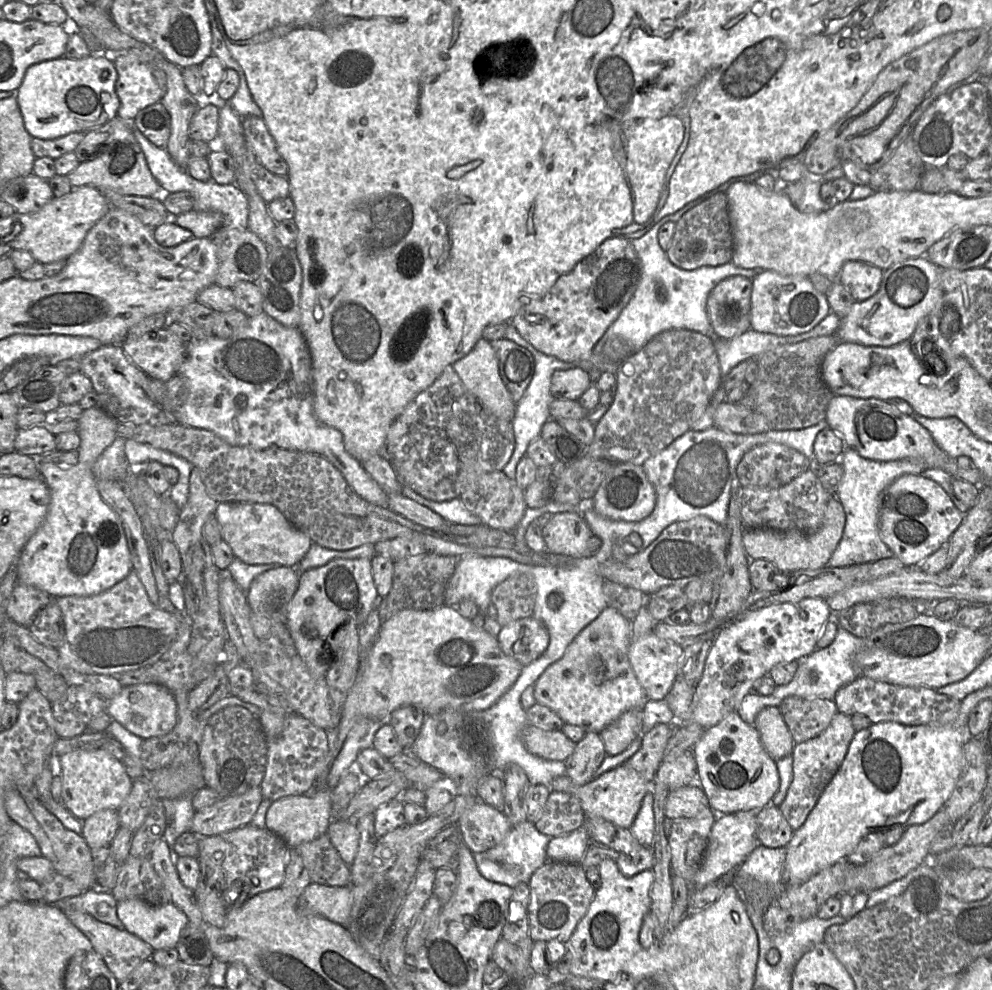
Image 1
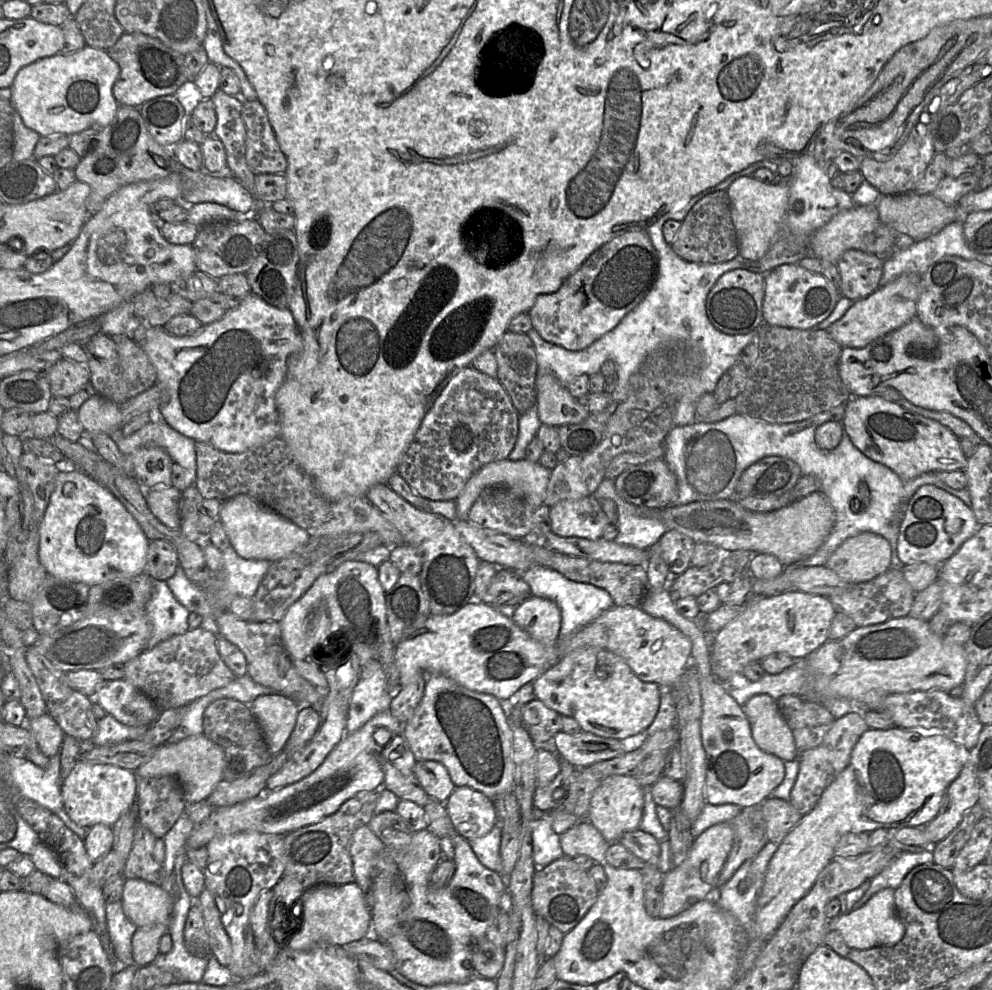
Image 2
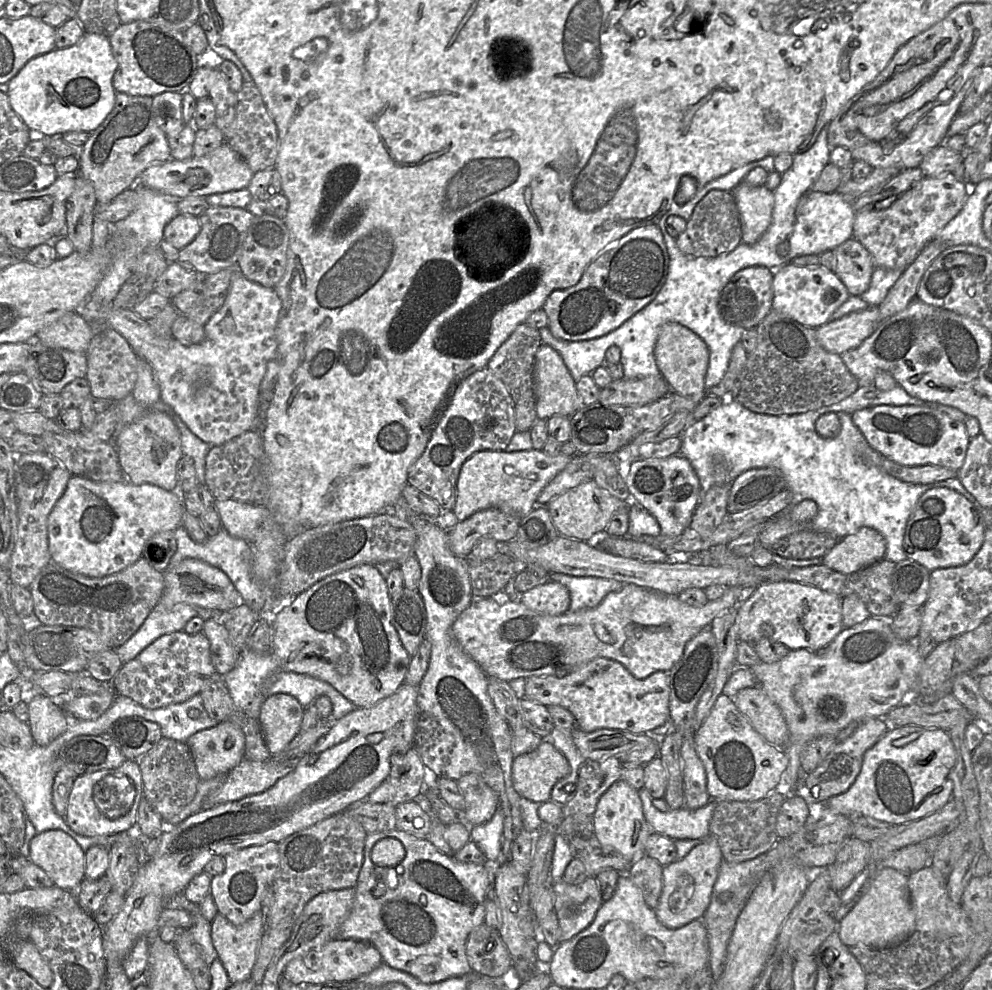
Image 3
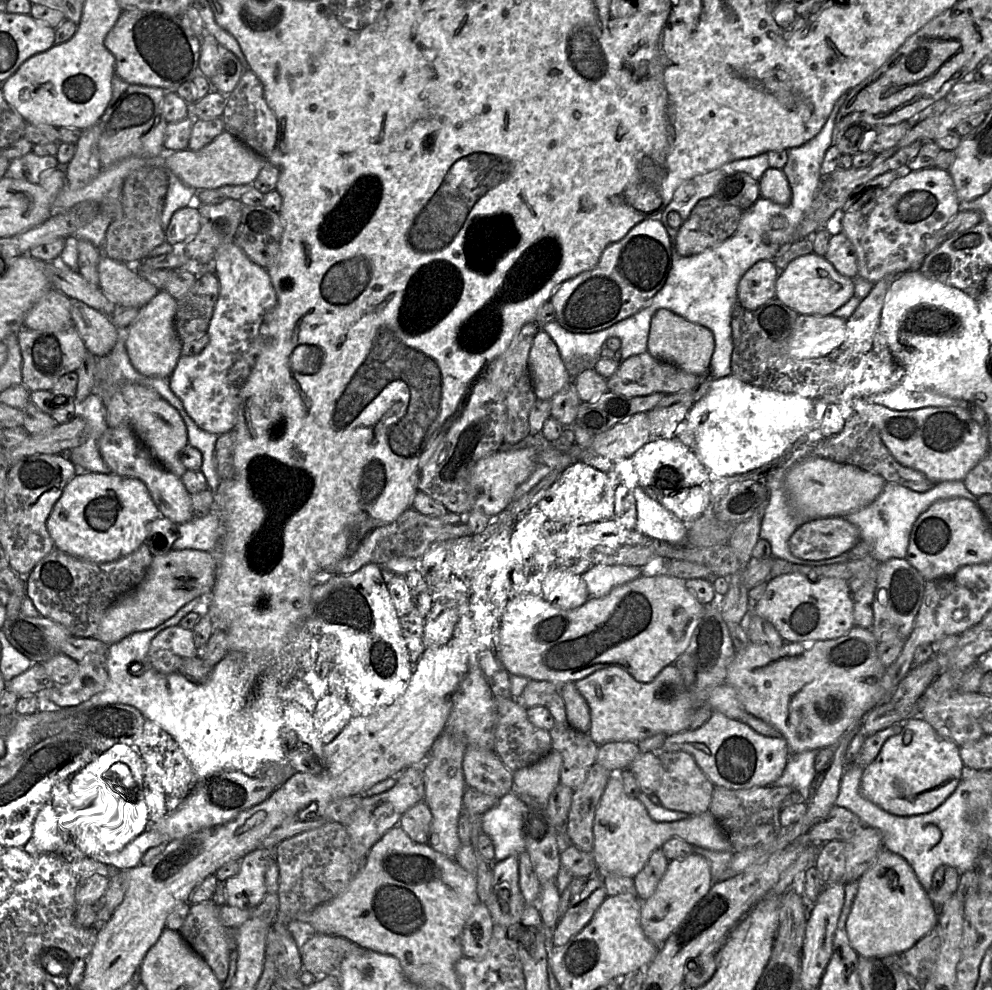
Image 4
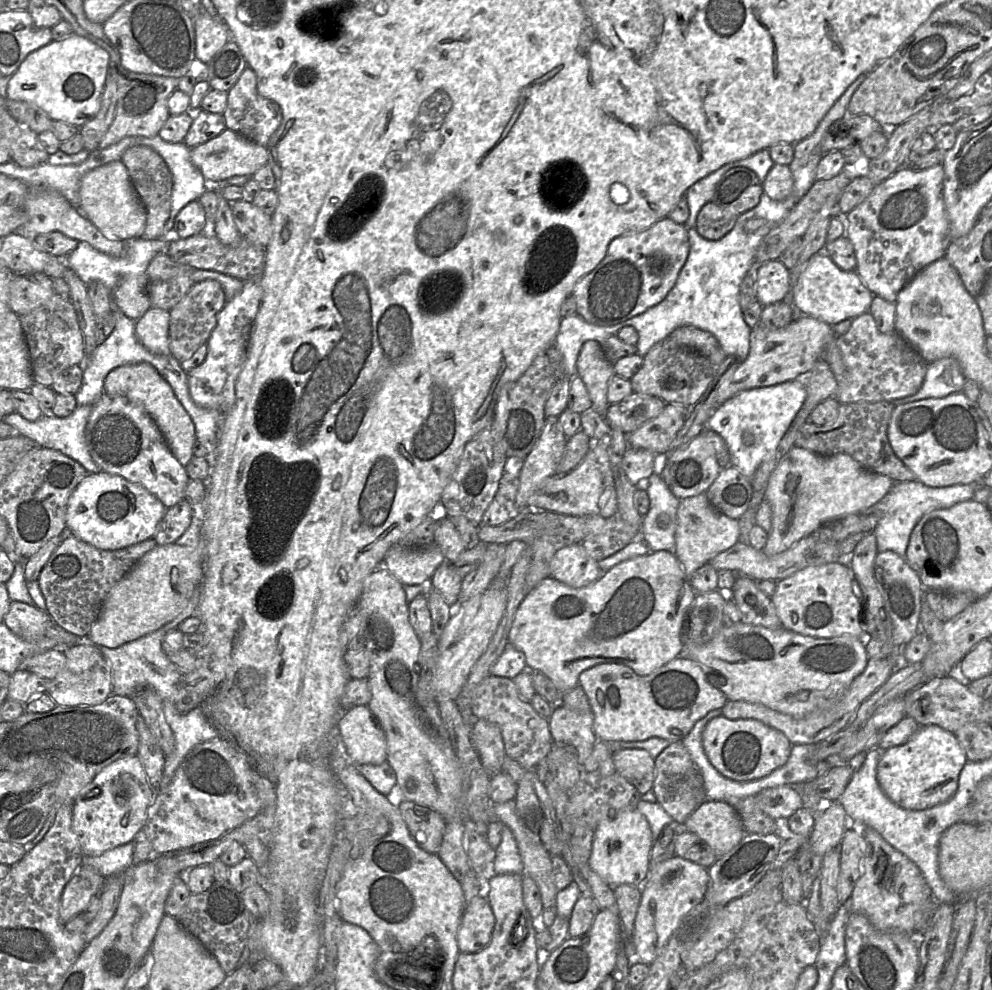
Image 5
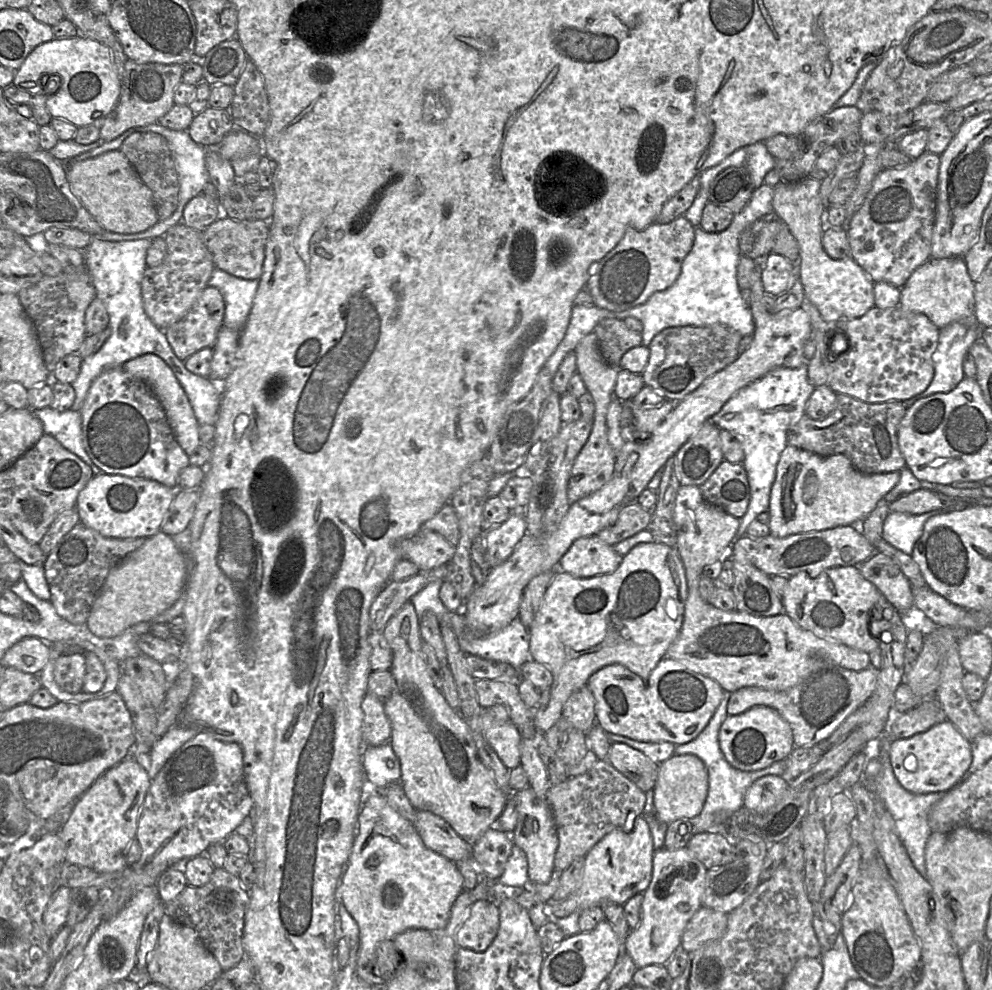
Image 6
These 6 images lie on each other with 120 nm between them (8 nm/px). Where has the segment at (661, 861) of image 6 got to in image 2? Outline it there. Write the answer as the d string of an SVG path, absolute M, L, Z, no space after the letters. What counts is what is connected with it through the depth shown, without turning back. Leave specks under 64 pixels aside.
M729 821L715 824L694 839L687 855L664 875L663 900L660 917L671 918L694 903L710 897L717 878L732 849L734 831Z

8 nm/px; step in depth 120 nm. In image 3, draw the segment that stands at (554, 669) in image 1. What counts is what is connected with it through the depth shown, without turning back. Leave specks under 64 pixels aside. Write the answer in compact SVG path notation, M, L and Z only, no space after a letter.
M596 658L594 660L591 660L588 663L574 669L573 671L569 672L564 676L547 675L547 676L530 676L528 678L525 678L524 698L543 704L546 707L550 705L558 705L567 709L575 717L576 727L580 728L585 732L592 732L604 728L618 729L622 731L628 731L634 734L646 734L648 732L651 732L651 730L663 725L667 721L670 721L669 696L670 696L670 688L669 688L668 672L657 671L645 679L637 679L621 663L608 658Z

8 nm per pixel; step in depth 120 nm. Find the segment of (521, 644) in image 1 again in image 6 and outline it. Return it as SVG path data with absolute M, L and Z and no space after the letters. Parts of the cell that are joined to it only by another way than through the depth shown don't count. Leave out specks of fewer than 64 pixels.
M592 535L574 541L560 559L558 567L575 577L591 578L613 573L621 564L622 558L615 552L614 546Z

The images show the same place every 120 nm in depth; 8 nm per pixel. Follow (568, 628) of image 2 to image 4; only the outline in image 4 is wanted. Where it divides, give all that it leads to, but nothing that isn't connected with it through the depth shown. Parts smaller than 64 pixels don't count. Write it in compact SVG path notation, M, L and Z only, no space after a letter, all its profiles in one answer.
M592 562L577 563L573 569L581 575L586 594L590 597L605 595L616 584L636 578L642 567L637 564Z

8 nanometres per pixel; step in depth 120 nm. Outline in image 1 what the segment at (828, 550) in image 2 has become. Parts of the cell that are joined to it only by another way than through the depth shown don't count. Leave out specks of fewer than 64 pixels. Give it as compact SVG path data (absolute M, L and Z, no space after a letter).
M846 447L842 456L836 462L842 464L844 474L834 495L844 508L846 520L843 535L833 552L827 567L841 568L874 562L894 556L892 550L890 550L880 537L879 515L882 503L882 493L903 474L921 474L925 478L935 481L945 490L954 505L962 513L966 514L969 510L954 493L952 487L954 478L942 469L927 469L923 462L910 459L895 461L870 460L862 457L856 450L849 447Z

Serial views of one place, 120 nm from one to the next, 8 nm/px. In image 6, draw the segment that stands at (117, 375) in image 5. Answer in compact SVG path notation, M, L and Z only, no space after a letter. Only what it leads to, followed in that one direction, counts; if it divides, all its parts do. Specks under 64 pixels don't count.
M145 354L125 362L121 368L127 375L142 381L149 387L151 392L160 401L177 443L186 455L191 455L200 445L198 435L199 424L185 391L170 367L160 357L154 354Z

